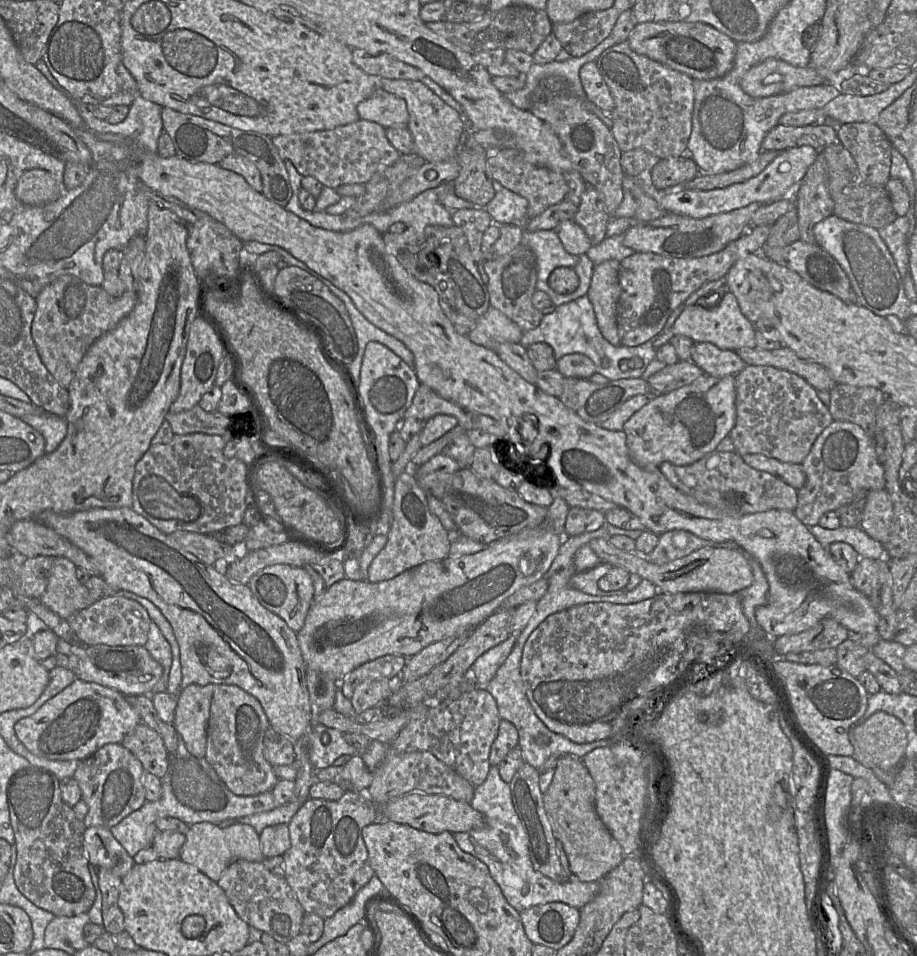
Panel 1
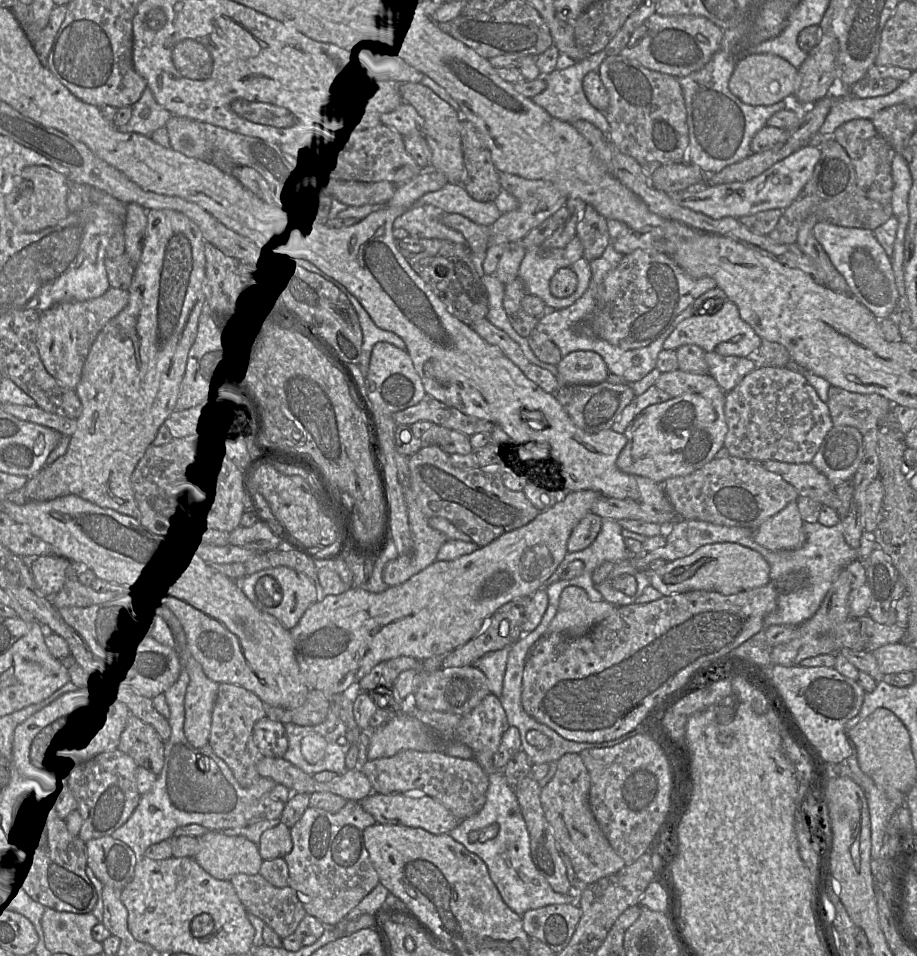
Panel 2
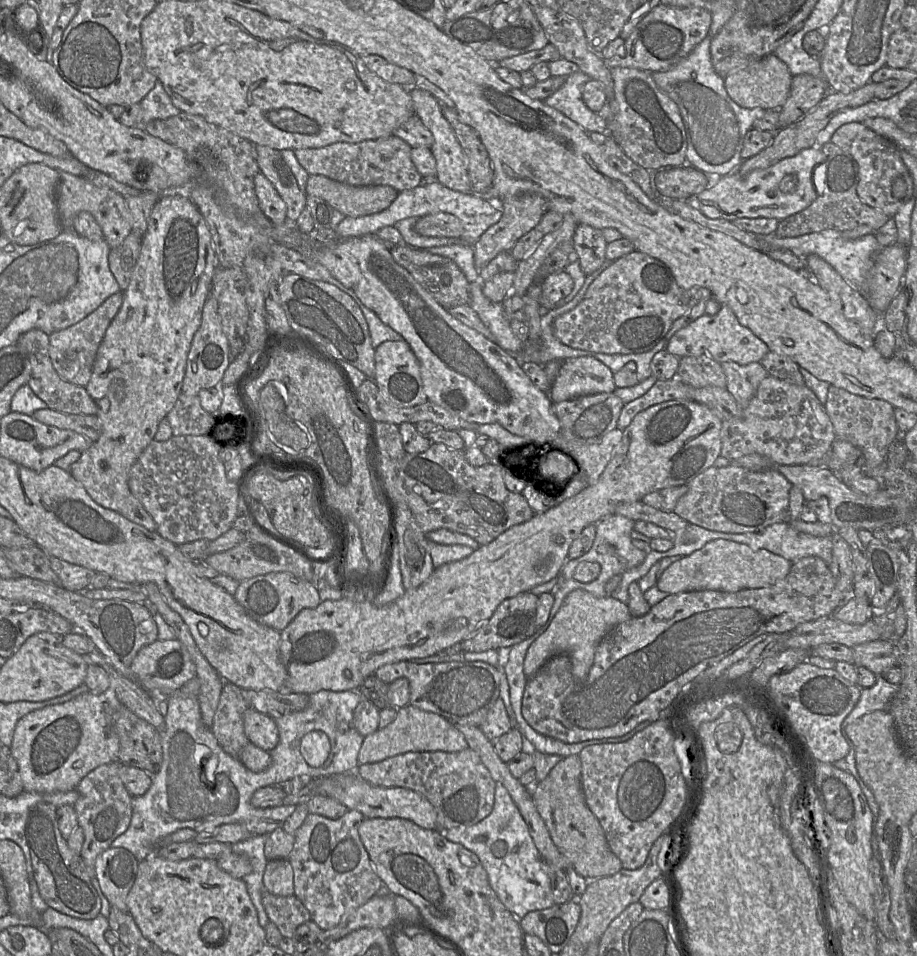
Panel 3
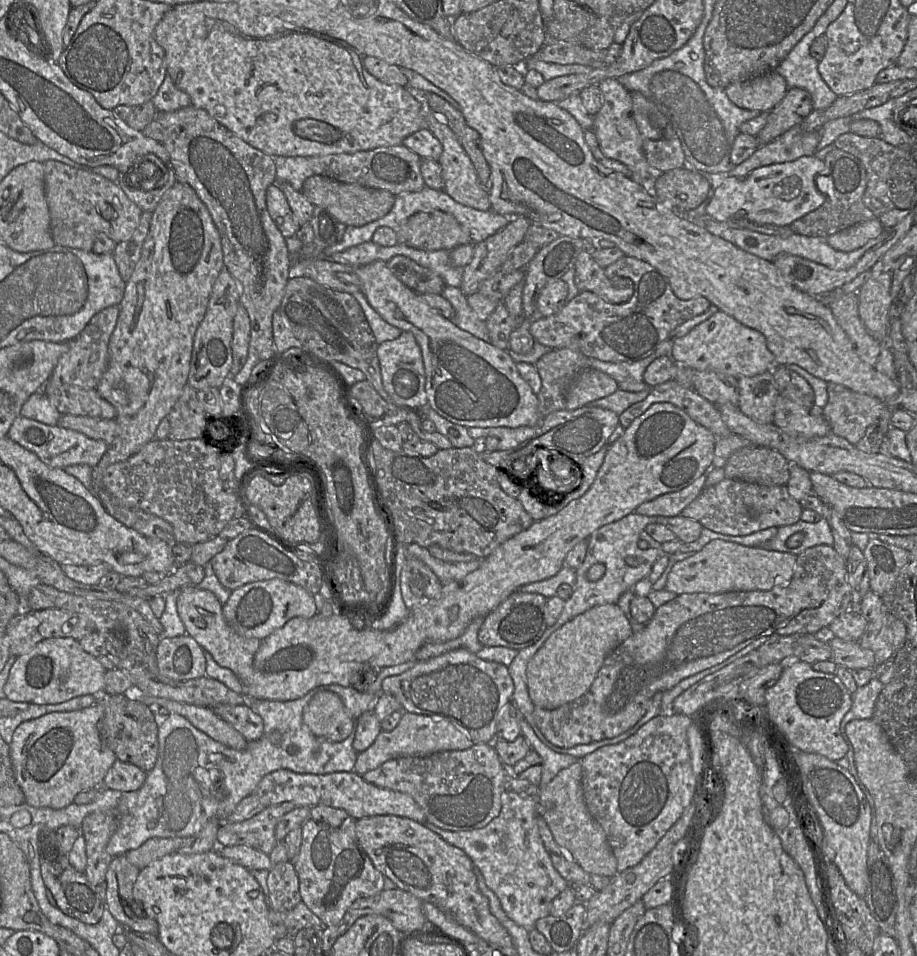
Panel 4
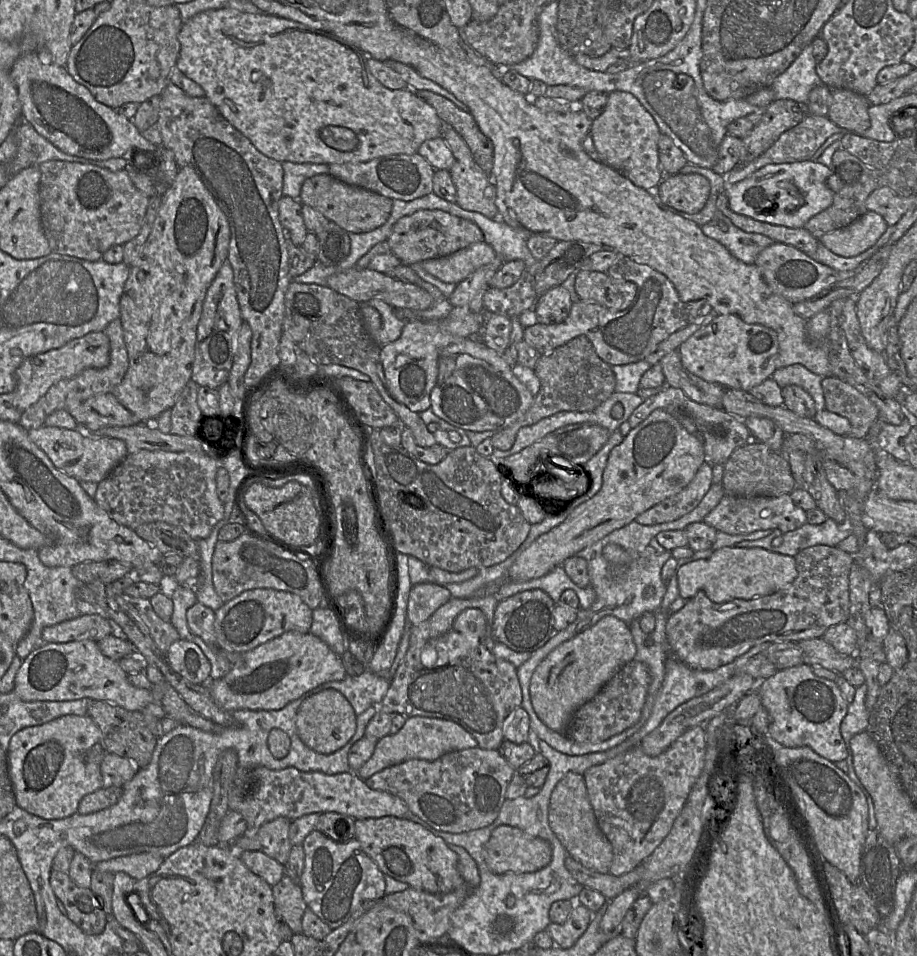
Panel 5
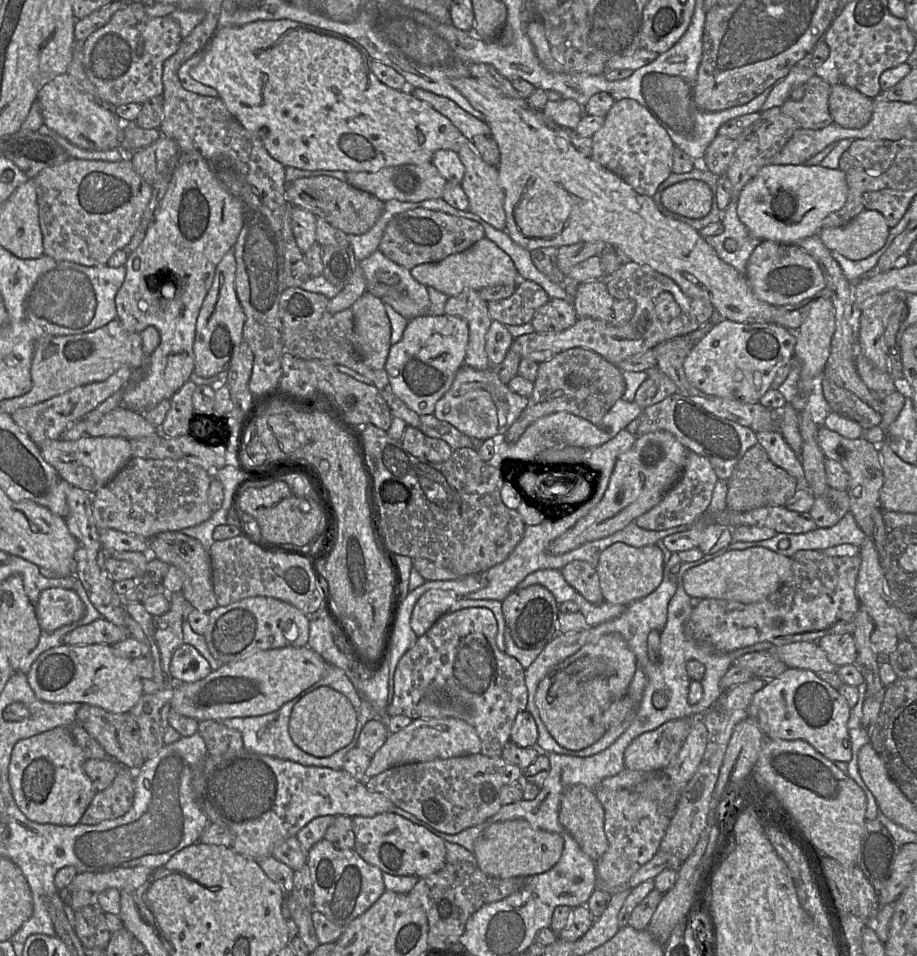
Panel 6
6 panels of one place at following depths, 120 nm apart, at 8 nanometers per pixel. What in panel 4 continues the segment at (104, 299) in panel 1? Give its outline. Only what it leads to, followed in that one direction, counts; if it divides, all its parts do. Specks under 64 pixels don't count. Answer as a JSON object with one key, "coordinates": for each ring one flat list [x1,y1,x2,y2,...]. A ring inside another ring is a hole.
{"coordinates":[[119,306,107,307,96,313,80,332,69,342,69,349,58,360,48,383,52,386,65,384,78,386,84,389,96,389,108,364,108,345,115,329,119,314]]}

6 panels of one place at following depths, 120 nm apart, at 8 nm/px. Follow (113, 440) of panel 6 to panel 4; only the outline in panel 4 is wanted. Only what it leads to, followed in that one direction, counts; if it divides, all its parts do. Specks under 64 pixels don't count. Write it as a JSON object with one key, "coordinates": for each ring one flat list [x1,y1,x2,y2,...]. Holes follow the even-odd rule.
{"coordinates":[[21,415,13,421,8,437,23,448,35,453,43,463,51,468,64,469,74,464,86,464,93,468,108,449,108,445,102,440,91,439,81,432,58,425,43,424]]}

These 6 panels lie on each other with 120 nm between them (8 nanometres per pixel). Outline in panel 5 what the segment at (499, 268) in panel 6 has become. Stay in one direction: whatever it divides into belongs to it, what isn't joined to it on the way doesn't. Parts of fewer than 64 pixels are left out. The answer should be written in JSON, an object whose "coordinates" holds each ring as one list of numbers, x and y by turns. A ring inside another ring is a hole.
{"coordinates":[[485,241,474,243,452,254,421,261,421,267,446,283,458,284,477,269,496,258,495,250]]}

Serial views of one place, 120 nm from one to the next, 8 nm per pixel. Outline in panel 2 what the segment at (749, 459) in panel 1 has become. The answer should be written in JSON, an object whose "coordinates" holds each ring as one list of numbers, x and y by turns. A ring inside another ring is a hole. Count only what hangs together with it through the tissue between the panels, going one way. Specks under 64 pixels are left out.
{"coordinates":[[767,460,762,462,765,469,780,475,791,484,799,496,809,497,824,506,837,511,840,506,835,487,827,477,811,463,787,463]]}

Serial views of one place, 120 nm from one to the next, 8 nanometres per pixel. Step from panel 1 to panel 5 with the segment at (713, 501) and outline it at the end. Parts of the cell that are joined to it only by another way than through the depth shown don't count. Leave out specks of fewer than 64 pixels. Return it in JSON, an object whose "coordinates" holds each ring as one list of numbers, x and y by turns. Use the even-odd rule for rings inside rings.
{"coordinates":[[725,494,718,505,708,513,704,520,717,531,730,535,748,534,759,530,779,529,789,532,807,523,806,511,794,504,790,494,778,497,739,497]]}

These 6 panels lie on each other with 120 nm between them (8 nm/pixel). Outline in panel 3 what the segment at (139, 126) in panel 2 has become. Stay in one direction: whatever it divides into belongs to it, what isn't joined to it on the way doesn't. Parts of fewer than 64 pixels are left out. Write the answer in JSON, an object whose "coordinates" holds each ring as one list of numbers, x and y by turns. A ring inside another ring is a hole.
{"coordinates":[[157,80,154,88,141,100,140,126,152,120,166,120,178,115,181,111,176,108,163,84]]}

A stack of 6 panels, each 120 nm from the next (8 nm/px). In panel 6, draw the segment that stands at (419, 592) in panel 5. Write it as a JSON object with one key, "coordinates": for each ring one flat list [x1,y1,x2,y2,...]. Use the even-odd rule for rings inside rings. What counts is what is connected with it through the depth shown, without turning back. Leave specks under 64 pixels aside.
{"coordinates":[[430,589,414,605,410,625,416,636,425,634,431,626,458,600,452,590]]}

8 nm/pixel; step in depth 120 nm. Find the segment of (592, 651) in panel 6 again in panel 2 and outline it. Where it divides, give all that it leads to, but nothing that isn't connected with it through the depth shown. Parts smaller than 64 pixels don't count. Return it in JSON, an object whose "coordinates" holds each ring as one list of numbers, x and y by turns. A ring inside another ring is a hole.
{"coordinates":[[569,586,561,593,557,614,548,626,546,634,583,636,613,614,616,608,605,600,592,602,584,589]]}

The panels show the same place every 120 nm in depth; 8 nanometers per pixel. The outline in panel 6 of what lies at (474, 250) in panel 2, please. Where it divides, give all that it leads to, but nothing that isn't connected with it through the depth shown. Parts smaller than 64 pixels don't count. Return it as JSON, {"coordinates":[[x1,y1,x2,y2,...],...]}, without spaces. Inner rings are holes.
{"coordinates":[[417,207,400,212,389,221,378,250,410,270,418,264,440,261,451,254,463,252,484,237,484,228,474,220]]}

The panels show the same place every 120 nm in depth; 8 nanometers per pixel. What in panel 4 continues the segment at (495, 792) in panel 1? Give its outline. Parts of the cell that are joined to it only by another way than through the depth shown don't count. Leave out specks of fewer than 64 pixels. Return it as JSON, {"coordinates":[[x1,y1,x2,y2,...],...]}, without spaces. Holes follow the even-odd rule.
{"coordinates":[[505,790,501,794,501,810,499,815,483,828,467,831,448,831,438,828,428,821,421,824,441,836,449,844,463,850,483,875,487,887,499,899,506,915,516,924,530,931,534,929,538,919,550,915,552,900,570,886,553,867,550,856,539,834,537,825,538,816,538,796,528,796],[477,843,482,843,484,849,478,850,476,848]]}

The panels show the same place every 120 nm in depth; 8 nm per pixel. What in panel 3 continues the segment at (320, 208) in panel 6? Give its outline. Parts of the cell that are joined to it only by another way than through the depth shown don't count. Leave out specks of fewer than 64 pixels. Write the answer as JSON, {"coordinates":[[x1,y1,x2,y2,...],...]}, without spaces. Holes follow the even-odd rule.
{"coordinates":[[309,175,306,194,318,196,345,216,364,216,388,208,398,191,390,185,354,186,324,175]]}

